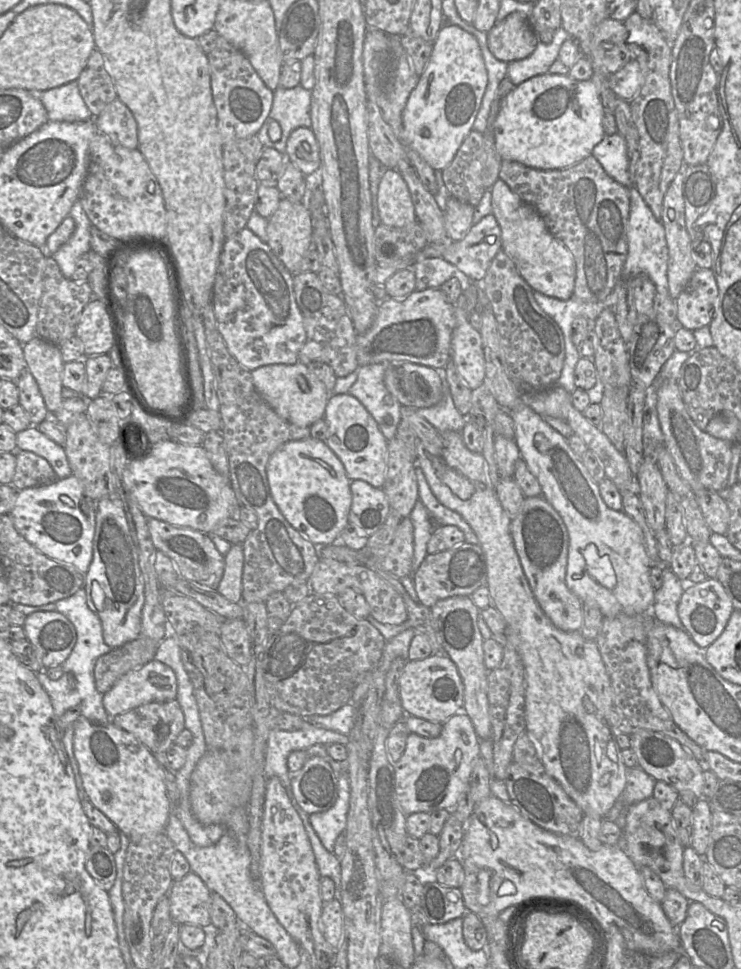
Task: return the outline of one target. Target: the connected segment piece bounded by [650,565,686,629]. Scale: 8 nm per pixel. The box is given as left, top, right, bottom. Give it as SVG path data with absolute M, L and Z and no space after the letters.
M663 565L662 573L662 586L655 590L654 602L650 612L658 622L684 629L678 616L678 604L686 582L681 581L669 566Z

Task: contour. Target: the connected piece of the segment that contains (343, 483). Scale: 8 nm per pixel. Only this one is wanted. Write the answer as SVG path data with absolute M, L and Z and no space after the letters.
M310 436L284 443L270 456L266 476L273 501L294 529L317 547L339 540L341 531L349 523L351 480L325 441Z

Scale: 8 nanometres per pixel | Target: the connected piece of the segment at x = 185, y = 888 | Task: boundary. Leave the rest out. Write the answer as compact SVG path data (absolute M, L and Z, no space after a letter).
M192 871L180 881L174 881L168 892L172 921L202 928L213 926L210 917L211 894L203 880Z

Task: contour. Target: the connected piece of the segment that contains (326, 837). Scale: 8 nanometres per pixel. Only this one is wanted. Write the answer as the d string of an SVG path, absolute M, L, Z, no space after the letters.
M346 771L338 775L338 796L333 806L324 811L309 815L309 821L323 846L334 853L337 837L346 828L349 810L350 785Z

